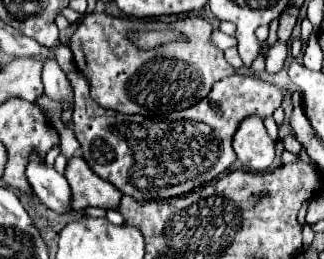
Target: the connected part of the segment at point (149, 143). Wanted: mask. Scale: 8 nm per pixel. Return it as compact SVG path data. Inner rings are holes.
M73 70L67 74L69 84L75 94L75 110L73 110L73 132L75 138L81 144L83 158L89 162L91 170L101 176L103 180L109 180L117 190L123 194L135 198L135 200L159 200L159 198L175 198L185 192L191 192L193 188L211 182L215 176L219 176L223 170L227 170L235 162L233 152L233 134L243 118L249 114L257 114L261 118L271 116L283 102L283 92L265 80L253 78L253 76L241 76L233 74L231 78L219 80L211 94L203 98L203 102L197 102L197 106L191 106L191 110L179 110L171 114L159 114L159 116L125 116L113 110L107 110L99 106L91 98L91 84L89 80L79 72Z

